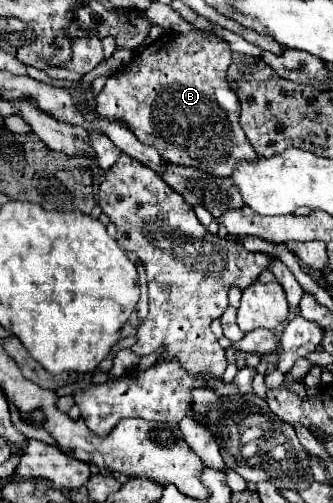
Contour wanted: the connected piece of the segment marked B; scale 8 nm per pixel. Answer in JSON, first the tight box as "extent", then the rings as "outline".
{"extent":[96,29,256,177],"outline":[[[200,29],[166,33],[136,55],[128,67],[108,77],[96,97],[96,113],[122,119],[144,143],[160,151],[166,163],[196,167],[216,177],[230,177],[240,161],[254,163],[256,151],[240,127],[240,105],[226,81],[230,45]]]}

